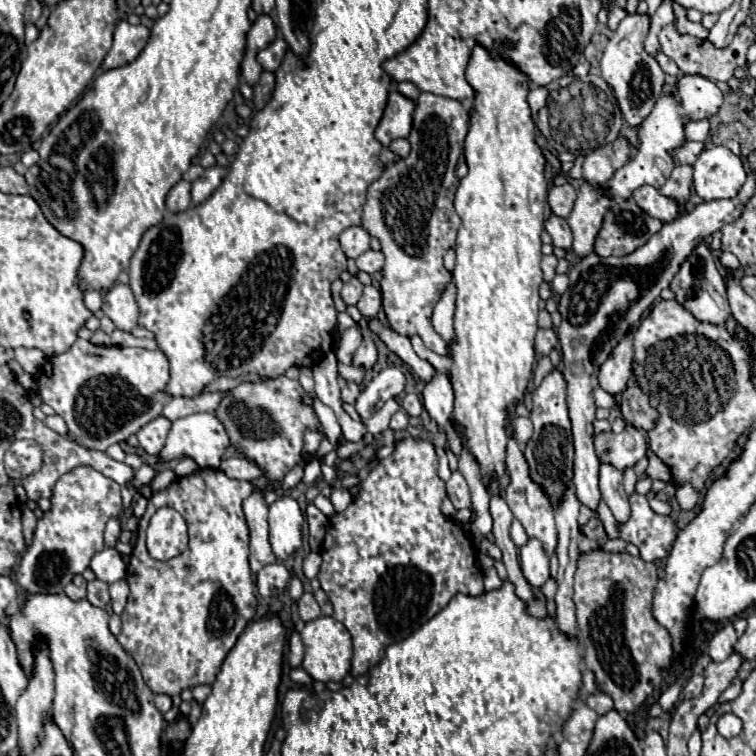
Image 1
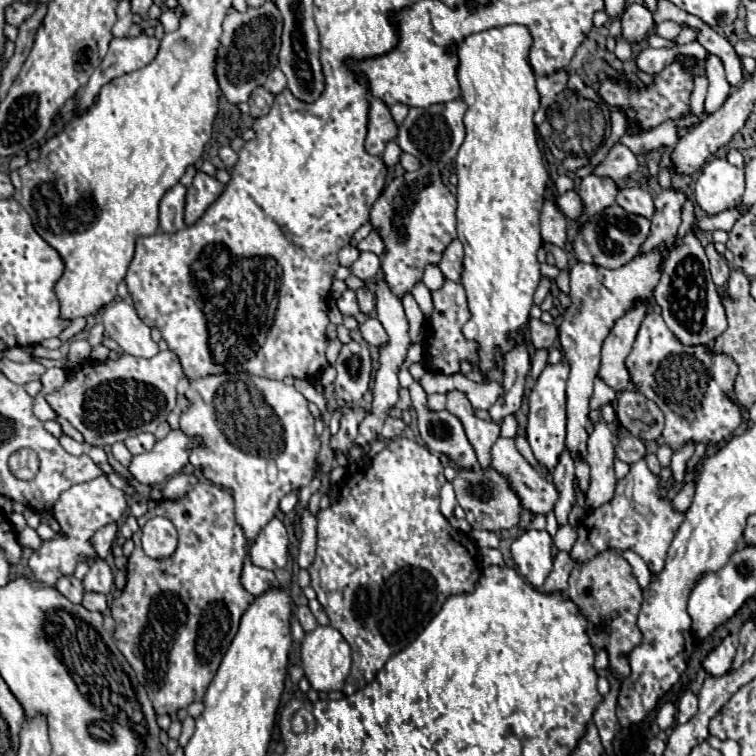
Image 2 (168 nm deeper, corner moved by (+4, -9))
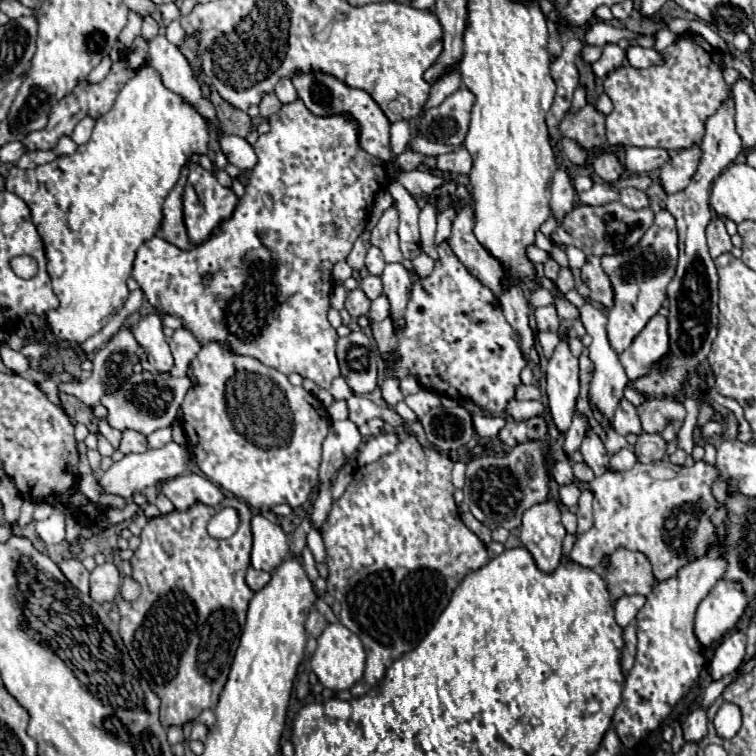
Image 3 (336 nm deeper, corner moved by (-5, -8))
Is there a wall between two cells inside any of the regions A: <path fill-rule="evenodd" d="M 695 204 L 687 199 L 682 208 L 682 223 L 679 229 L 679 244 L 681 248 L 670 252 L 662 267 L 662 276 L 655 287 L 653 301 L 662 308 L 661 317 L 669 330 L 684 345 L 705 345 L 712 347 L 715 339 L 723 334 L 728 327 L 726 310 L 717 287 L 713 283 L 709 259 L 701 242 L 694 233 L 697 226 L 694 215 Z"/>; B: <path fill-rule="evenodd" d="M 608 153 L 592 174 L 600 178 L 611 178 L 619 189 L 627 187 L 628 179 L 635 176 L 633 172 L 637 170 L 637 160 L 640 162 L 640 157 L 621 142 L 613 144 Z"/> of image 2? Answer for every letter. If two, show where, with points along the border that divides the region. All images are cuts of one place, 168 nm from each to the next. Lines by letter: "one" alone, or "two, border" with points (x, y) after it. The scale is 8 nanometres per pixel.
A: one
B: one

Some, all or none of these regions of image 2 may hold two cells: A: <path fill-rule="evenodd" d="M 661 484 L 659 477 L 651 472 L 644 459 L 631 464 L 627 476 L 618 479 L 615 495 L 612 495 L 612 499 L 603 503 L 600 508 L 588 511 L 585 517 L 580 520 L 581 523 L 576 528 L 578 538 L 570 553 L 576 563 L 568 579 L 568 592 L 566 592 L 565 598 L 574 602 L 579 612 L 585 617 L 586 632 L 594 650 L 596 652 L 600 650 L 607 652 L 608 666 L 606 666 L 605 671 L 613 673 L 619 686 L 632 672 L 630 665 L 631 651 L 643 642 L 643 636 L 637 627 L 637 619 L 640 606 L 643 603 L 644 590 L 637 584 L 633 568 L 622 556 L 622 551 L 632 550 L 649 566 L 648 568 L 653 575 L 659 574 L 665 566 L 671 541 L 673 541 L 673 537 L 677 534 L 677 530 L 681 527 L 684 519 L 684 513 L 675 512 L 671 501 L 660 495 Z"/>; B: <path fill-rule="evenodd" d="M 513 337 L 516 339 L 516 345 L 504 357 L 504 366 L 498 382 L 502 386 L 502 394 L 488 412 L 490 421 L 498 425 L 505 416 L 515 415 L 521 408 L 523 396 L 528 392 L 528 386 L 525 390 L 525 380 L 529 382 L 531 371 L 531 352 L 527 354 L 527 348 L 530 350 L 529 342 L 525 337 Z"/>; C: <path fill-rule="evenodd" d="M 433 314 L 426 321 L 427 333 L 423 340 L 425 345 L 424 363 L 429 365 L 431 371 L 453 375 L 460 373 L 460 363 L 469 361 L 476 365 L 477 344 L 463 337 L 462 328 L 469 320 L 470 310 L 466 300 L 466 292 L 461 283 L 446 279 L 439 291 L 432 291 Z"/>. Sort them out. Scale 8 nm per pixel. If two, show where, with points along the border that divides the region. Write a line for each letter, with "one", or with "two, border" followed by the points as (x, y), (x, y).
A: two, border (621, 551), (617, 548), (604, 549), (587, 561), (576, 562)
B: one
C: one

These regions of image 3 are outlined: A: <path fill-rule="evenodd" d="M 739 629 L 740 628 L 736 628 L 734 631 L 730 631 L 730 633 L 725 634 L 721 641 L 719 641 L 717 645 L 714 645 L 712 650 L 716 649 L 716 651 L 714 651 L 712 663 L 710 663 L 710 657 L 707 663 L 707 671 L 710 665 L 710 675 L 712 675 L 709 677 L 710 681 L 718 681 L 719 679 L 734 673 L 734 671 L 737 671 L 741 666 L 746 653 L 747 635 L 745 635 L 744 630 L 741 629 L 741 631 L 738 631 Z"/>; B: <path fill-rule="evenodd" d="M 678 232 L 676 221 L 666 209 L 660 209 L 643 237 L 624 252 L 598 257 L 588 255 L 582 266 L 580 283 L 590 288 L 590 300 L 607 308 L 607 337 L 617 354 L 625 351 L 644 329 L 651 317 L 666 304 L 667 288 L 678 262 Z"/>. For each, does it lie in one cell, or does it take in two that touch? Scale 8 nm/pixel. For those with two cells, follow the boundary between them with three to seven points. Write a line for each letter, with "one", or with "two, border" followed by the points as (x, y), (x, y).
A: one
B: two, border (600, 257), (599, 265), (607, 276), (613, 292), (613, 303), (608, 310)

